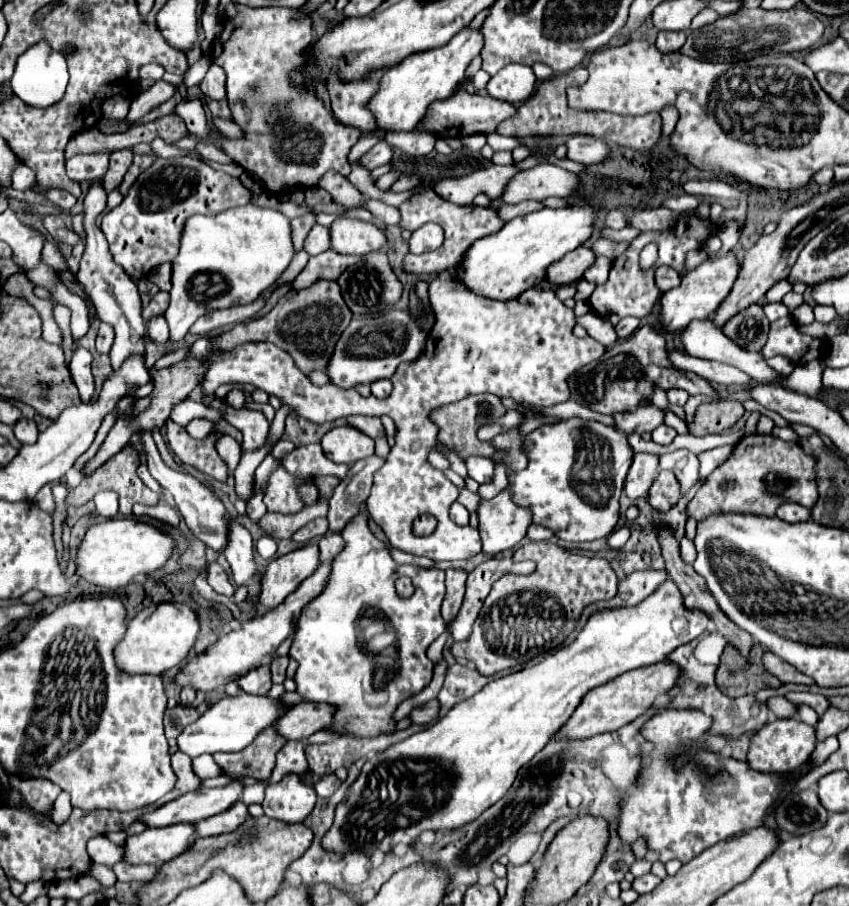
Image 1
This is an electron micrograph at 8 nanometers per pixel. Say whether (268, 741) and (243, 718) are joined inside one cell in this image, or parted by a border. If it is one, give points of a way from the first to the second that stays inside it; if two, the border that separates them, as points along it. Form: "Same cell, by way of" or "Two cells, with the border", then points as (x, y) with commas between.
Two cells, with the border (213, 755), (219, 752), (239, 752), (239, 750), (243, 750), (243, 748), (251, 745), (251, 742), (254, 742), (255, 738), (264, 729), (274, 726)

